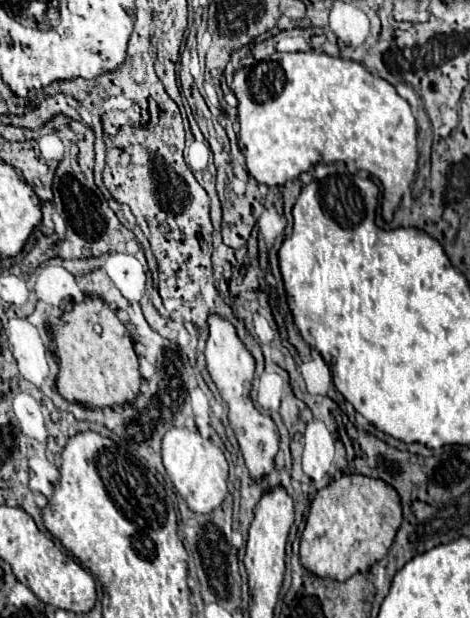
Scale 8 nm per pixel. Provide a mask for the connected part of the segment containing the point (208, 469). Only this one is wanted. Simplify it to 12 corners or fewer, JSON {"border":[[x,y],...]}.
{"border":[[187,427],[163,437],[163,465],[195,513],[227,495],[223,451]]}

